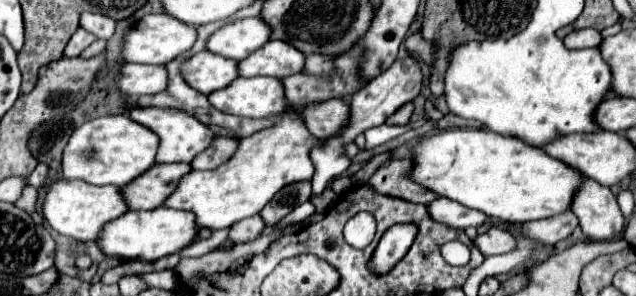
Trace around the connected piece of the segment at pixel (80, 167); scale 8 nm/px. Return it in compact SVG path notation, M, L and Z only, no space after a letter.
M126 114L94 118L70 136L64 154L62 154L62 170L66 180L84 180L88 184L112 184L126 186L136 176L144 174L152 164L158 150L158 136L150 132L146 126L140 126Z

